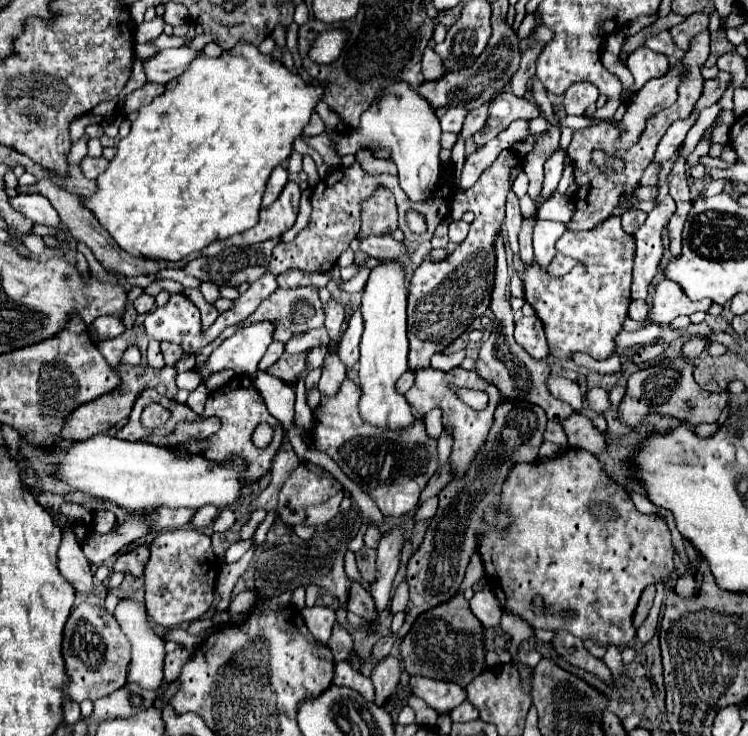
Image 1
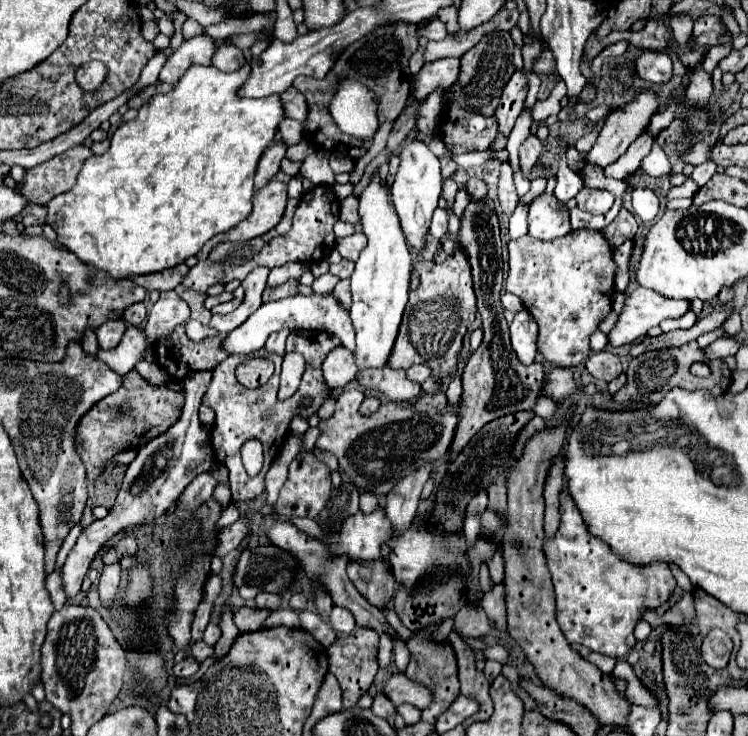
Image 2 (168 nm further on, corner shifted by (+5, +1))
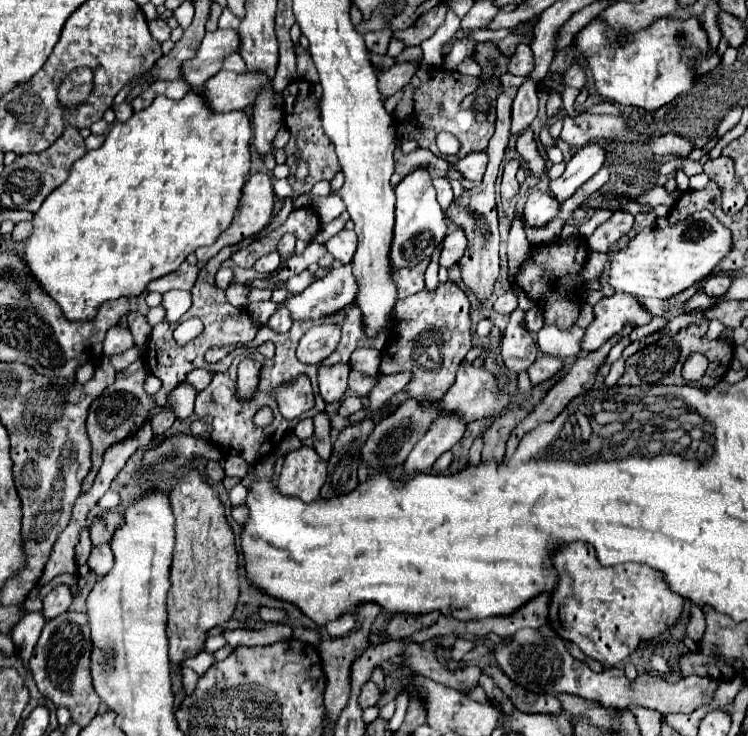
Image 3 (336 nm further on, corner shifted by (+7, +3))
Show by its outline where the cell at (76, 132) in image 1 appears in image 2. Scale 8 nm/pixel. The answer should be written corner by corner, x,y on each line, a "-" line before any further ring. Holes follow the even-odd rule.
166,50
166,52
156,54
151,58
143,68
138,82
132,88
141,90
150,84
156,83
162,66
172,53
172,50

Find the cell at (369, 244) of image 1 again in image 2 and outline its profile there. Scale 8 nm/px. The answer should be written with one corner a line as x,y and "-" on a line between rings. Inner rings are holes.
358,230
358,232
354,232
352,236
348,236
348,238
342,238
342,240
336,240
336,250
340,252
340,256
342,258
346,258
346,260
358,260
358,256
360,256
360,252
366,248
366,236

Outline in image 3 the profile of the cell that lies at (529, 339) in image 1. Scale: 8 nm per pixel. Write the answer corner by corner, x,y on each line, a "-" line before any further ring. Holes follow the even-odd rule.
514,310
510,314
508,328
502,334
502,344
500,344
502,364
506,366
508,372
518,374
522,370
528,370
528,366
536,360
536,354
538,348
532,334
526,328
524,312

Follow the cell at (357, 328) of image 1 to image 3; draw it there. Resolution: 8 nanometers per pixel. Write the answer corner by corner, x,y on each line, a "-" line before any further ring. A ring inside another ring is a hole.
336,364
332,368
320,366
318,386
320,386
320,396
324,398
326,404
338,402
344,396
348,388
348,372
350,372
348,364

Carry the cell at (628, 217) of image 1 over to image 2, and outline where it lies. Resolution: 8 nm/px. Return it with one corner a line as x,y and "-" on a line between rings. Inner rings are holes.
622,208
620,214
616,216
616,220
604,228
604,234
612,246
620,246
624,240
634,238
636,230
638,230
638,222
636,222
634,214
628,212
626,208

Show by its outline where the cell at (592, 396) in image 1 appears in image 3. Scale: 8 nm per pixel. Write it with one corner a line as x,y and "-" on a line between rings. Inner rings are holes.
538,356
536,362
528,368
530,382
532,384
540,384
540,382
552,378
560,368
562,368
562,360
560,358
554,358
554,356

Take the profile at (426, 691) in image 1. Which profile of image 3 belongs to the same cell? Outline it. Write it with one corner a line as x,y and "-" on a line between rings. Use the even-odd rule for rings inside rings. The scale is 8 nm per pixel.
368,680
368,684
364,684
364,688
360,692
360,708
366,710
368,706
374,706
378,698
380,698
380,692
378,692
376,684
372,680

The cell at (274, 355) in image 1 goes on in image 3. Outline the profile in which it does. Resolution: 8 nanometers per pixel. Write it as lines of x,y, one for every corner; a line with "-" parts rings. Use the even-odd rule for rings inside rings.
278,308
278,310
270,316
268,326
270,326
272,330
284,334
284,332
292,326
292,316
288,316
288,310
286,310
286,308

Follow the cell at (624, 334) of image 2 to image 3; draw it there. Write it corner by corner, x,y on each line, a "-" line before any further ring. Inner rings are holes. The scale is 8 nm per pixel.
616,292
614,296
602,298
594,306
594,320
586,328
580,348
586,352
598,350
608,338
618,334
626,322
632,322
634,326
642,326
650,320
652,314
648,314
632,294

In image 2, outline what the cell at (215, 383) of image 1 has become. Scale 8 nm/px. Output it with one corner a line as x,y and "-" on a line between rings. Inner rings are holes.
202,370
190,374
190,378
184,378
184,392
186,392
186,406
182,412
182,418
158,438
150,440
148,444
140,446
138,456
128,464
128,472
124,476
124,484
118,492
116,504
110,508
110,512
102,518
92,522
82,530
78,536
74,548
70,550
66,564
64,564
64,590
70,596
80,592
82,580
88,574
88,568
94,560
94,556
104,548
108,540
112,540
120,532
128,532
130,528
136,528
146,522
154,522
158,516
162,516
184,492
184,488
202,472
208,472
214,464
214,450
210,442
210,432
206,432
198,420
198,406
202,402
202,396
206,394
208,386
212,382
212,370

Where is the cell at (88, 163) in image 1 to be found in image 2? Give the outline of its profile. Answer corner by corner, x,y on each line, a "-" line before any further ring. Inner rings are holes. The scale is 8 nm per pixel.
76,146
64,154
54,156
50,162
44,162
40,166
34,166
26,172
26,178
16,186
16,190
20,190
28,202
32,204
48,204
54,196
68,192
84,162
92,156
92,150
86,146

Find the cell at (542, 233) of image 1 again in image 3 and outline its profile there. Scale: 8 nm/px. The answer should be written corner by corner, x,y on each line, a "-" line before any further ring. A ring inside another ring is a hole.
536,190
526,200
524,220
530,226
544,226
548,220
552,220
558,214
558,208
560,208
560,204
550,194

